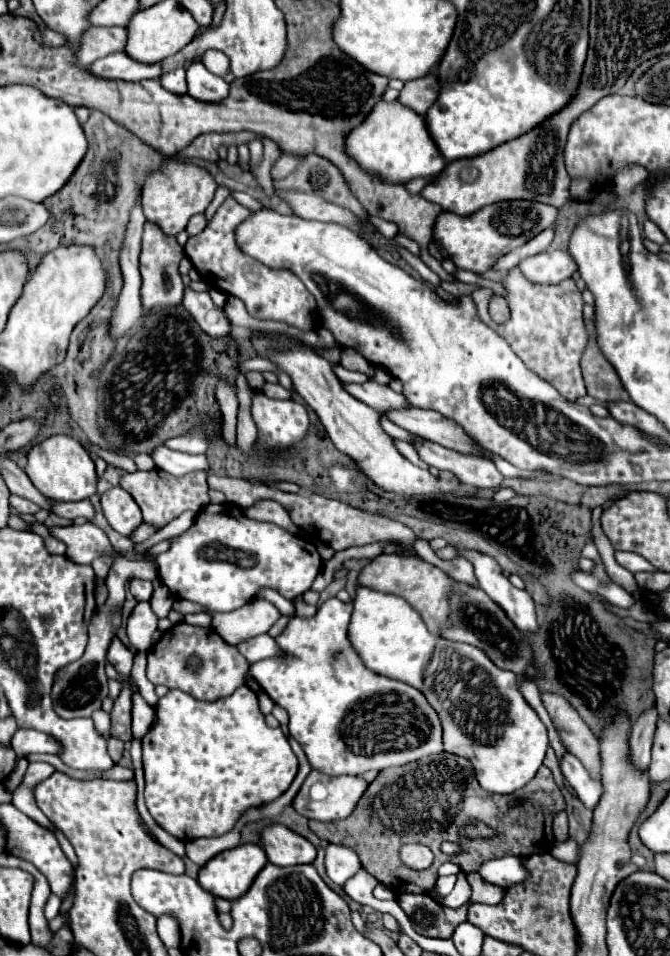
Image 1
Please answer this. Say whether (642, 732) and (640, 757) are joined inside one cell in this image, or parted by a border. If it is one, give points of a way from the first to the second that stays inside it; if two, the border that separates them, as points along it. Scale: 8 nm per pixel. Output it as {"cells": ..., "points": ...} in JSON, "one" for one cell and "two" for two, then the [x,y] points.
{"cells":"one","points":[[640,745]]}

